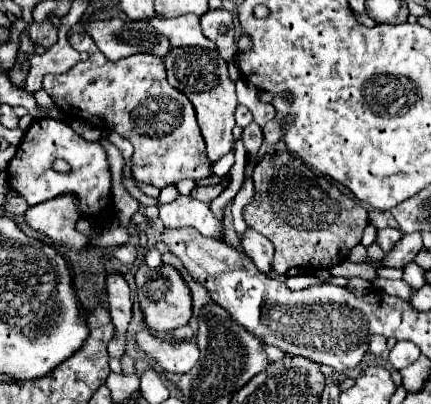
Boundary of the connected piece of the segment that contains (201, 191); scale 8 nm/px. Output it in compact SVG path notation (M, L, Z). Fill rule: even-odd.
M221 181L219 185L214 186L196 186L193 191L191 191L191 196L199 199L199 201L211 203L225 187L227 187L227 181Z

